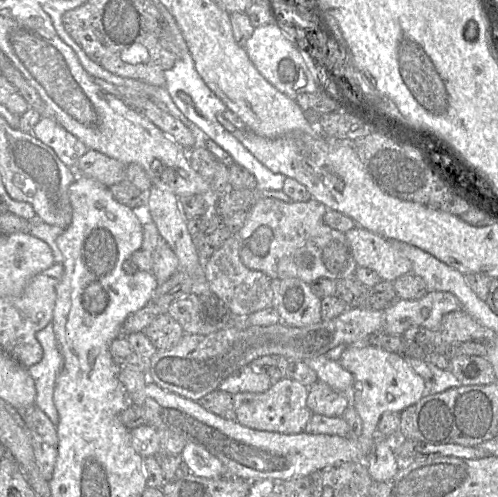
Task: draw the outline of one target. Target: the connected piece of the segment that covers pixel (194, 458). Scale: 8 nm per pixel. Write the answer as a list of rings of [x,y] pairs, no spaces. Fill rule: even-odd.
[[[187,442],[181,456],[195,476],[218,478],[227,475],[223,463],[197,444]]]

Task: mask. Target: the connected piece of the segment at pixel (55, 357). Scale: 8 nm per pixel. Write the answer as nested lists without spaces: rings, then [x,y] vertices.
[[[52,323],[37,332],[36,338],[43,349],[43,357],[39,363],[27,368],[35,384],[35,404],[48,416],[52,424],[57,426],[59,415],[53,395],[57,377],[63,367],[63,356]]]

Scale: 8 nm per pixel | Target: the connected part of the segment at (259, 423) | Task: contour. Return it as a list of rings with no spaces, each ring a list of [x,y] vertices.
[[[291,378],[275,381],[271,387],[262,393],[240,392],[232,395],[236,421],[241,425],[283,434],[296,434],[305,431],[312,416],[306,405],[308,388]]]

